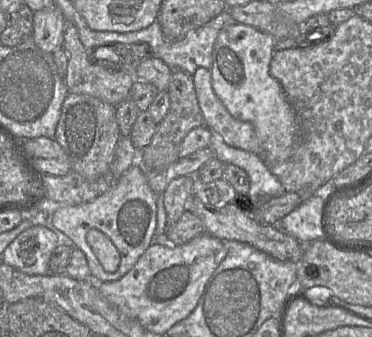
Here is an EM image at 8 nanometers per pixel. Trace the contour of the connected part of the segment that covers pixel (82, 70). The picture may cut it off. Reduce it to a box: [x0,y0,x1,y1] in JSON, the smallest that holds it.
[62,19,137,106]

